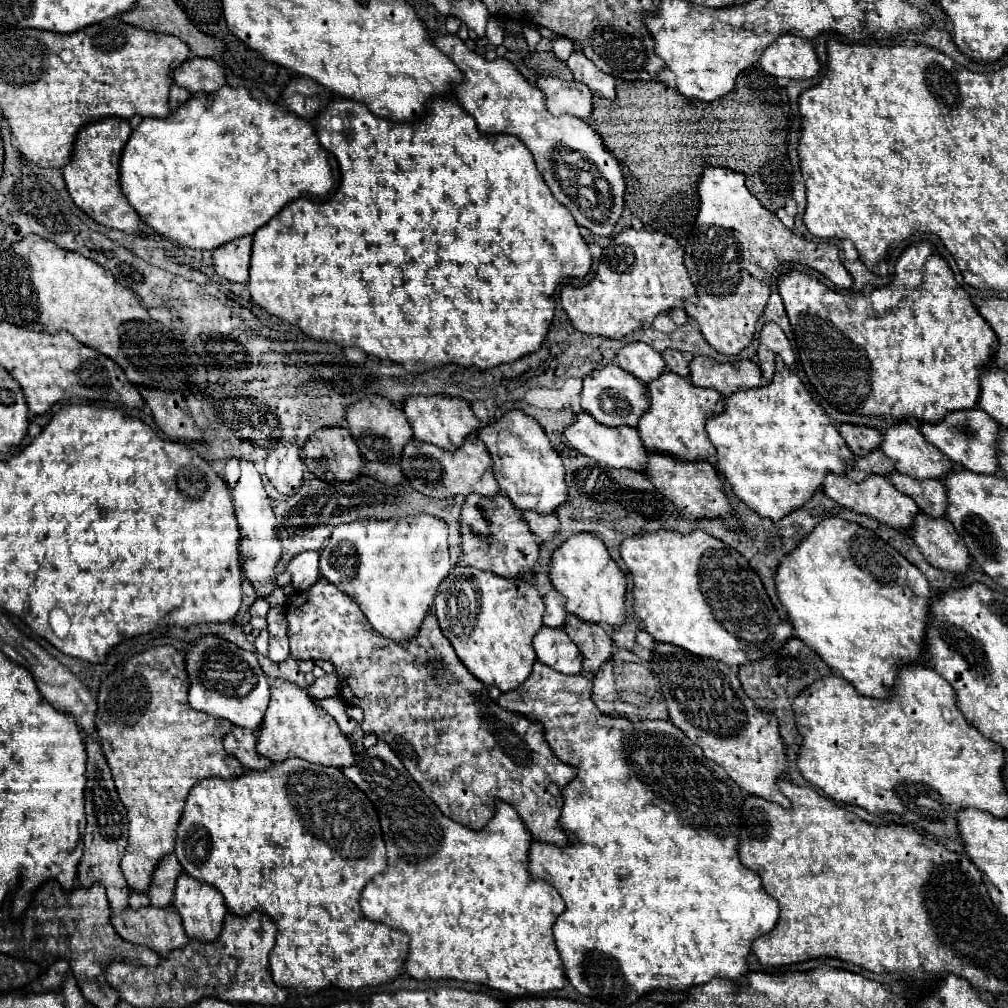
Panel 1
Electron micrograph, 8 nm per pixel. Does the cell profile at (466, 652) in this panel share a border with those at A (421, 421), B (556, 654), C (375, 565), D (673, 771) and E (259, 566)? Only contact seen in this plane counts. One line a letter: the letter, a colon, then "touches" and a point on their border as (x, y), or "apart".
A: apart
B: touches (532, 642)
C: touches (439, 584)
D: touches (524, 681)
E: apart

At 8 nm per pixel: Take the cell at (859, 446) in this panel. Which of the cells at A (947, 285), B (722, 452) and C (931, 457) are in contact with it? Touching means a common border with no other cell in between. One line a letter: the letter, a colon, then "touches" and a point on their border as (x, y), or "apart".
A: touches (860, 423)
B: touches (844, 440)
C: touches (880, 439)

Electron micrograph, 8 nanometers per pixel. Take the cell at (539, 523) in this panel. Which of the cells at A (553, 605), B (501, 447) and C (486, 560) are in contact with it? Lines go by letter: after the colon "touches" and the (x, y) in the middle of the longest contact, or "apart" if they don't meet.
A: apart
B: touches (537, 511)
C: touches (529, 528)

